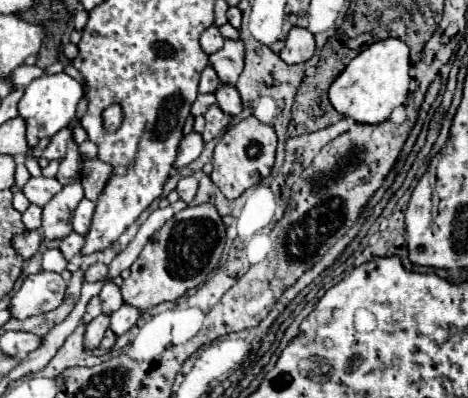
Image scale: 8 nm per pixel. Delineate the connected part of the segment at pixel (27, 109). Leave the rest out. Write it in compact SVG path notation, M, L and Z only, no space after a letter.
M58 72L52 76L44 74L44 76L36 78L30 86L26 86L24 96L18 102L18 112L26 122L28 146L38 146L40 138L54 136L62 128L66 128L70 124L70 120L76 116L76 106L78 106L82 96L84 96L82 84L64 72Z

